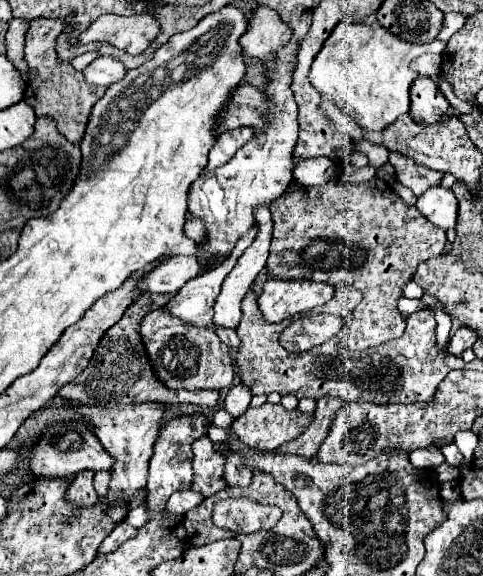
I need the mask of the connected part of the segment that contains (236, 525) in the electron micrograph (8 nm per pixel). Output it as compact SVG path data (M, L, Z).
M246 498L230 500L226 506L226 514L214 516L214 524L218 528L226 528L232 532L258 532L258 530L270 530L282 516L282 510L278 506L270 504L258 504Z

